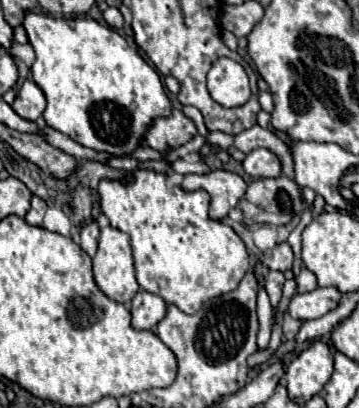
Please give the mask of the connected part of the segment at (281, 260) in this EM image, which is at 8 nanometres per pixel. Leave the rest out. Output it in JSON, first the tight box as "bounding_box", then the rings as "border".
{"bounding_box":[263,242,293,272],"border":[[[287,242],[277,244],[273,250],[269,250],[269,252],[263,254],[263,264],[269,270],[279,270],[279,272],[291,270],[293,268],[293,252],[291,252],[291,246]]]}

